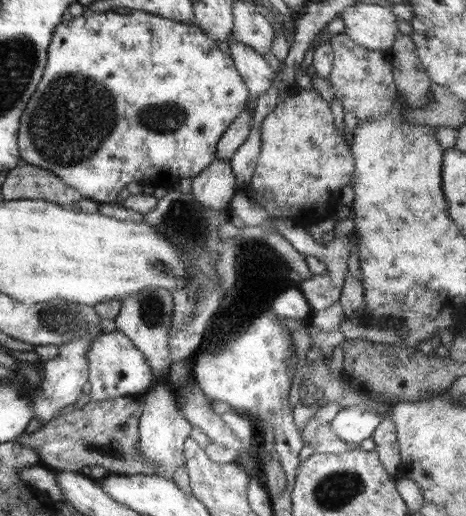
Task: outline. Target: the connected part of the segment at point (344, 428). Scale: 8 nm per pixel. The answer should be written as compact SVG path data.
M352 406L341 409L330 426L340 440L359 446L366 438L372 437L380 422L380 416L372 408Z

